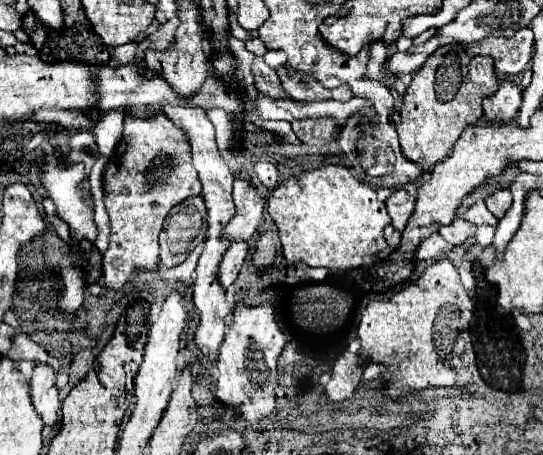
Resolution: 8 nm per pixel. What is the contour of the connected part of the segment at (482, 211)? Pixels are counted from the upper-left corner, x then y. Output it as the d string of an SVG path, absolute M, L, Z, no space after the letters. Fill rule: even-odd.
M482 201L466 211L466 219L472 225L482 225L482 223L486 223L486 225L498 225L498 219L488 211L488 207Z

